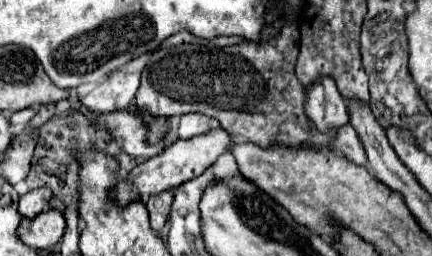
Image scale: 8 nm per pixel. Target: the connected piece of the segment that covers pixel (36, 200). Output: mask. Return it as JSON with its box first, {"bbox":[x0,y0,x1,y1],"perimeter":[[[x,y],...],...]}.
{"bbox":[18,188,52,218],"perimeter":[[[48,188],[30,190],[30,192],[26,192],[24,196],[20,196],[18,212],[20,212],[24,218],[34,218],[36,214],[40,214],[40,212],[44,210],[44,206],[50,202],[50,198],[52,198],[52,190],[48,190]]]}

